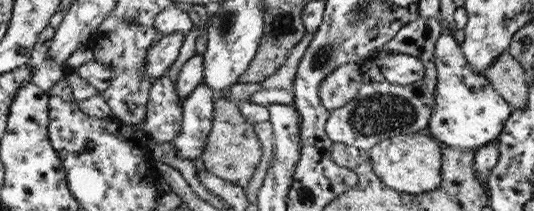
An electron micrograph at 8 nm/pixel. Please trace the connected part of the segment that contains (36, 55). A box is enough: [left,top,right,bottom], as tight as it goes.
[28,26,65,92]

